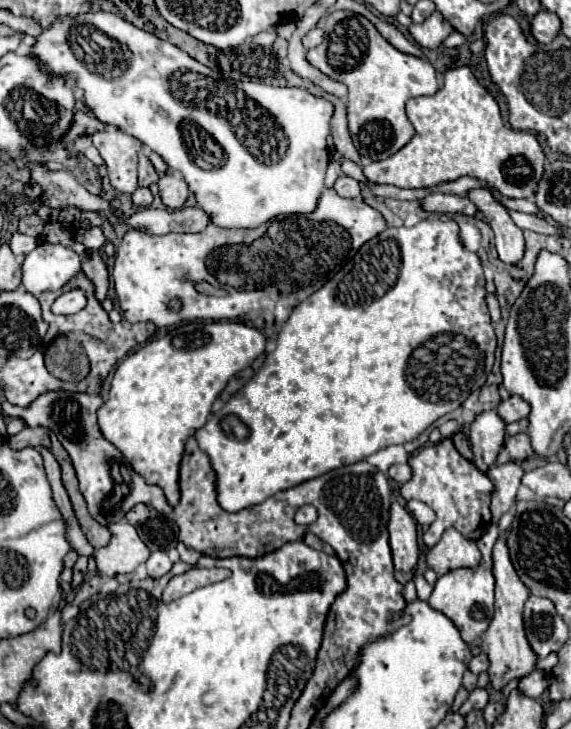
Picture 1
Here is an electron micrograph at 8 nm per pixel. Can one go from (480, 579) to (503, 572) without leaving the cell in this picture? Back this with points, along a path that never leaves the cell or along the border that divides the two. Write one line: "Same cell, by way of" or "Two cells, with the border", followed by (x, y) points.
Two cells, with the border (481, 637), (481, 635), (488, 629), (489, 623), (492, 621), (492, 618), (494, 617), (495, 578), (492, 574), (491, 569)

